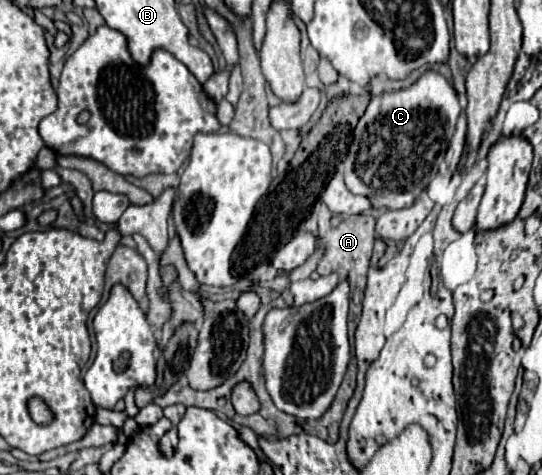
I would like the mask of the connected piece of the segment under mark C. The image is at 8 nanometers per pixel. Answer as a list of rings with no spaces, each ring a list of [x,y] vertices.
[[[433,70],[425,72],[411,88],[373,98],[367,106],[367,112],[361,116],[361,120],[355,128],[353,144],[357,144],[357,146],[349,146],[349,152],[345,158],[347,188],[353,194],[367,196],[373,202],[373,208],[395,210],[395,208],[411,206],[413,200],[437,176],[439,164],[443,162],[445,150],[455,132],[459,112],[461,112],[461,106],[459,106],[453,86],[441,74],[437,74]]]

